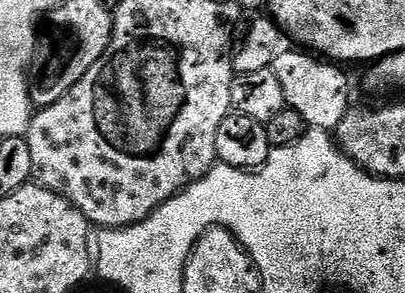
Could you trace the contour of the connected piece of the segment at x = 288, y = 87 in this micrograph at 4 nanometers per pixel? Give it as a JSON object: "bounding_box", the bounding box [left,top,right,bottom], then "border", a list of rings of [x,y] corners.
{"bounding_box":[272,47,352,130],"border":[[[298,47],[290,48],[294,49],[287,48],[279,52],[272,66],[276,71],[276,79],[280,79],[280,88],[284,91],[287,106],[297,111],[300,119],[304,119],[304,123],[311,129],[337,130],[344,115],[352,108],[350,77],[342,70],[345,68],[313,52]]]}

